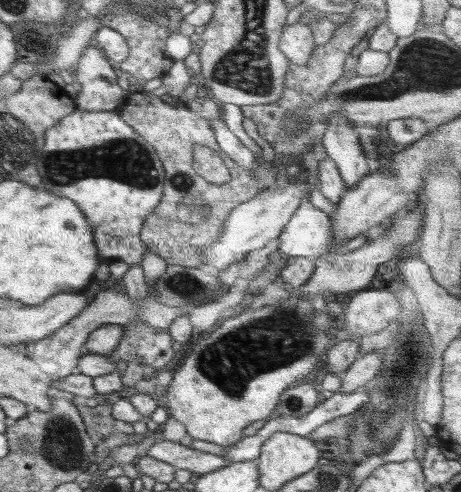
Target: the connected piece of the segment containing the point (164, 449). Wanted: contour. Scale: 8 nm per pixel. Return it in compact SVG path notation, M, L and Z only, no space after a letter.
M168 440L154 443L146 455L171 464L176 469L185 469L200 475L217 471L233 462L225 456L197 451L181 443Z

